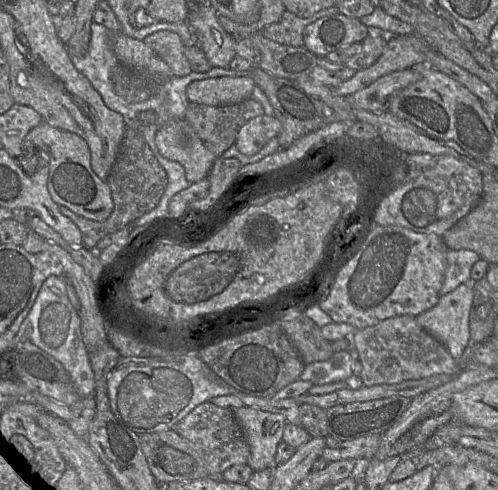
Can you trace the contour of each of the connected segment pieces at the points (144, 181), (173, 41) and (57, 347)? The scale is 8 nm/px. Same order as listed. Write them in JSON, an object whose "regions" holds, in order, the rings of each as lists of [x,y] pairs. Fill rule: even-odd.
{"regions":[[[[152,110],[140,112],[133,120],[133,125],[127,126],[121,145],[119,147],[118,155],[114,166],[107,179],[107,183],[111,190],[111,196],[114,203],[113,212],[104,221],[93,221],[83,218],[65,206],[59,205],[59,211],[69,219],[71,219],[75,225],[79,228],[82,234],[82,246],[88,250],[95,247],[100,239],[107,234],[116,232],[123,227],[129,225],[135,219],[141,217],[145,213],[154,209],[160,202],[160,199],[166,189],[167,185],[167,174],[162,166],[159,164],[147,142],[143,137],[143,131],[145,127],[152,125],[156,122],[157,114]]],[[[163,30],[147,36],[143,41],[169,66],[173,76],[184,77],[192,72],[184,52],[186,45],[178,34]]],[[[49,276],[42,284],[37,298],[17,332],[16,337],[30,341],[60,362],[69,373],[81,398],[94,394],[95,379],[88,351],[81,335],[81,320],[69,301],[63,276]]]]}

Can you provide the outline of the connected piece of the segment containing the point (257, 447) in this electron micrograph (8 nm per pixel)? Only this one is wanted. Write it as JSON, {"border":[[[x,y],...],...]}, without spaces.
{"border":[[[243,406],[233,410],[250,448],[247,465],[254,471],[274,468],[277,446],[282,441],[286,418],[277,413]]]}

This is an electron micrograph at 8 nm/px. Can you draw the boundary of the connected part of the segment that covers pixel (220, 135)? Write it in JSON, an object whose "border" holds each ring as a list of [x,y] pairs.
{"border":[[[253,97],[228,106],[208,106],[190,102],[185,120],[205,147],[216,157],[235,144],[240,128],[250,119],[264,115],[262,105]]]}

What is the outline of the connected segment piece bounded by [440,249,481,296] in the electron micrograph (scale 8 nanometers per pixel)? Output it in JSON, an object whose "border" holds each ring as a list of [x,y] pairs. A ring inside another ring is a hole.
{"border":[[[447,250],[447,267],[444,272],[440,296],[445,295],[459,285],[471,283],[471,268],[481,257],[473,250]]]}

